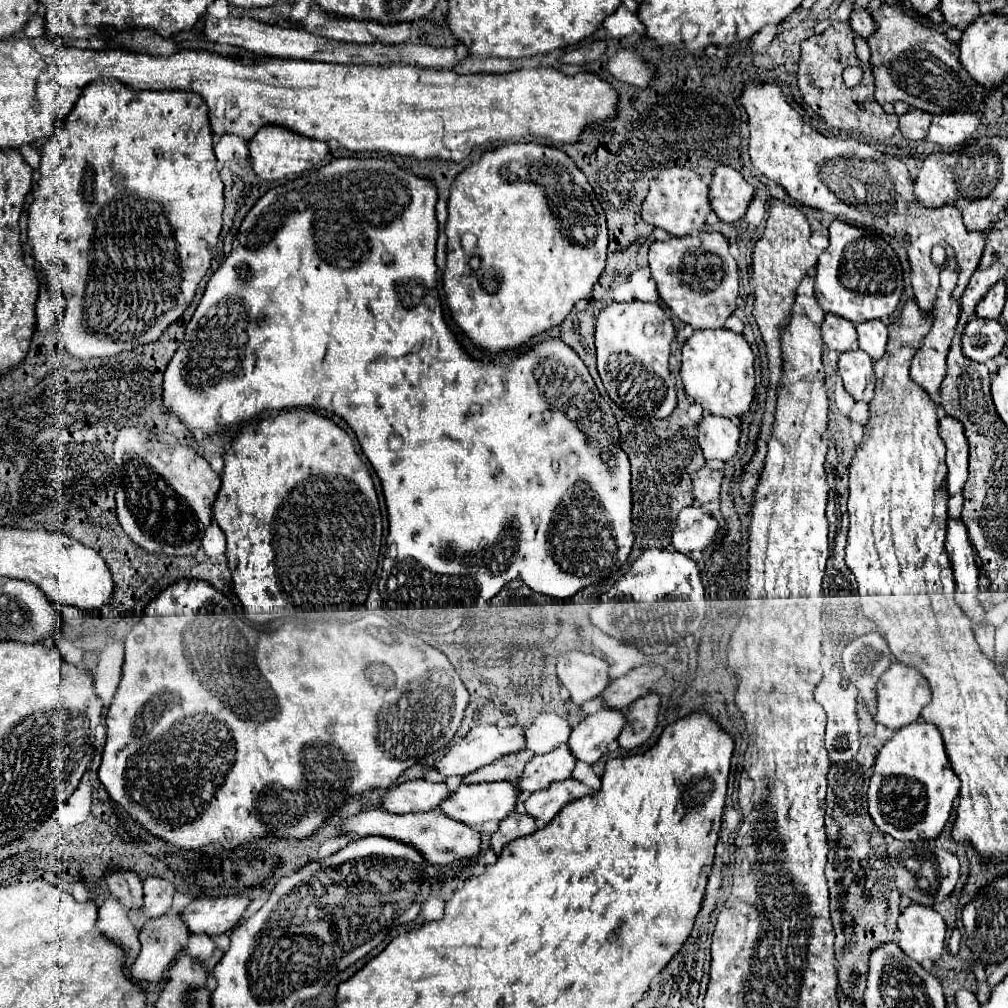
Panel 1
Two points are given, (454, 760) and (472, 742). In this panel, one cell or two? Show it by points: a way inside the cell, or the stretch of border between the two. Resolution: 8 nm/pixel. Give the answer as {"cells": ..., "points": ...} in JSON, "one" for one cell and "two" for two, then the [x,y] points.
{"cells":"one","points":[[465,752]]}

